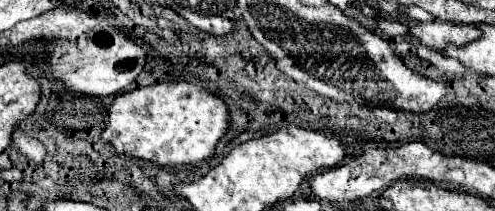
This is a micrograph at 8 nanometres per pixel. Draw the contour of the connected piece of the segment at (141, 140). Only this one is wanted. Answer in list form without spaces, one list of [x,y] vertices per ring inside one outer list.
[[[179,81],[179,83],[157,83],[151,87],[139,87],[135,91],[119,95],[111,105],[109,123],[101,137],[107,143],[111,143],[117,151],[129,151],[129,155],[133,157],[155,161],[159,165],[187,165],[213,157],[215,147],[219,139],[225,137],[227,129],[229,129],[229,107],[205,87]]]

